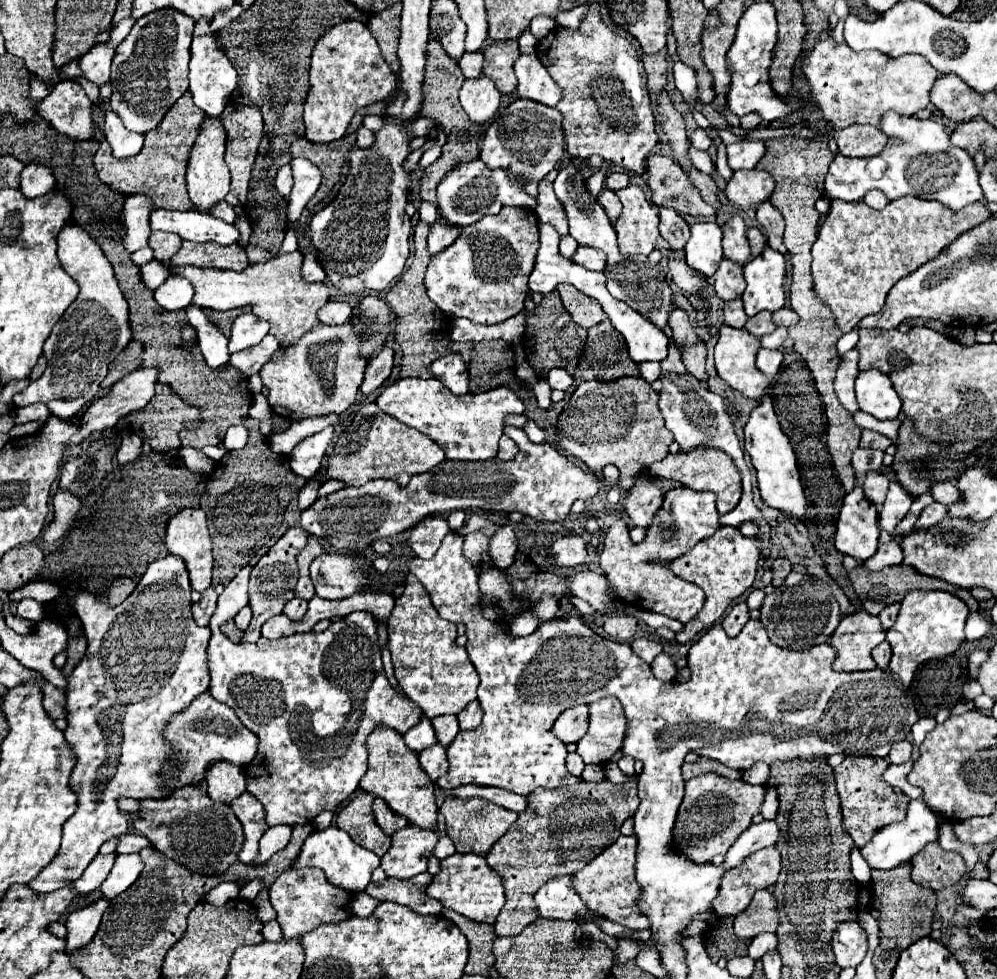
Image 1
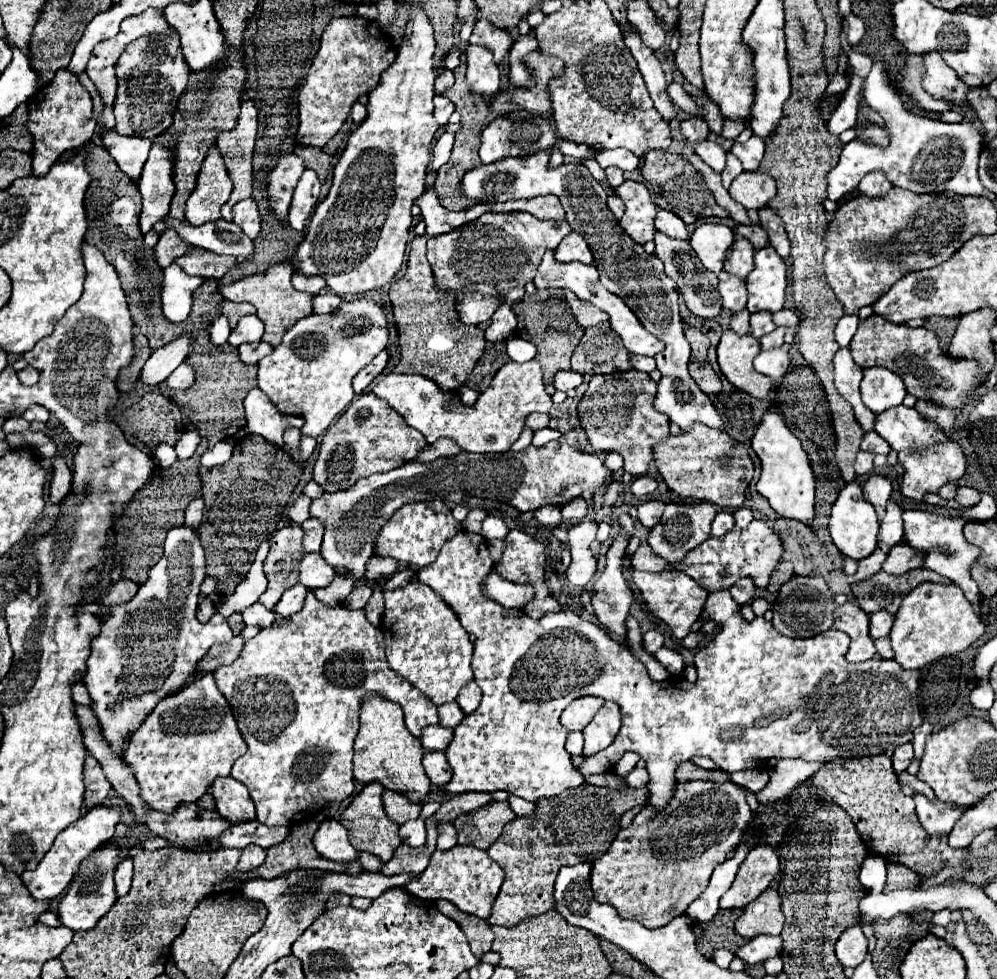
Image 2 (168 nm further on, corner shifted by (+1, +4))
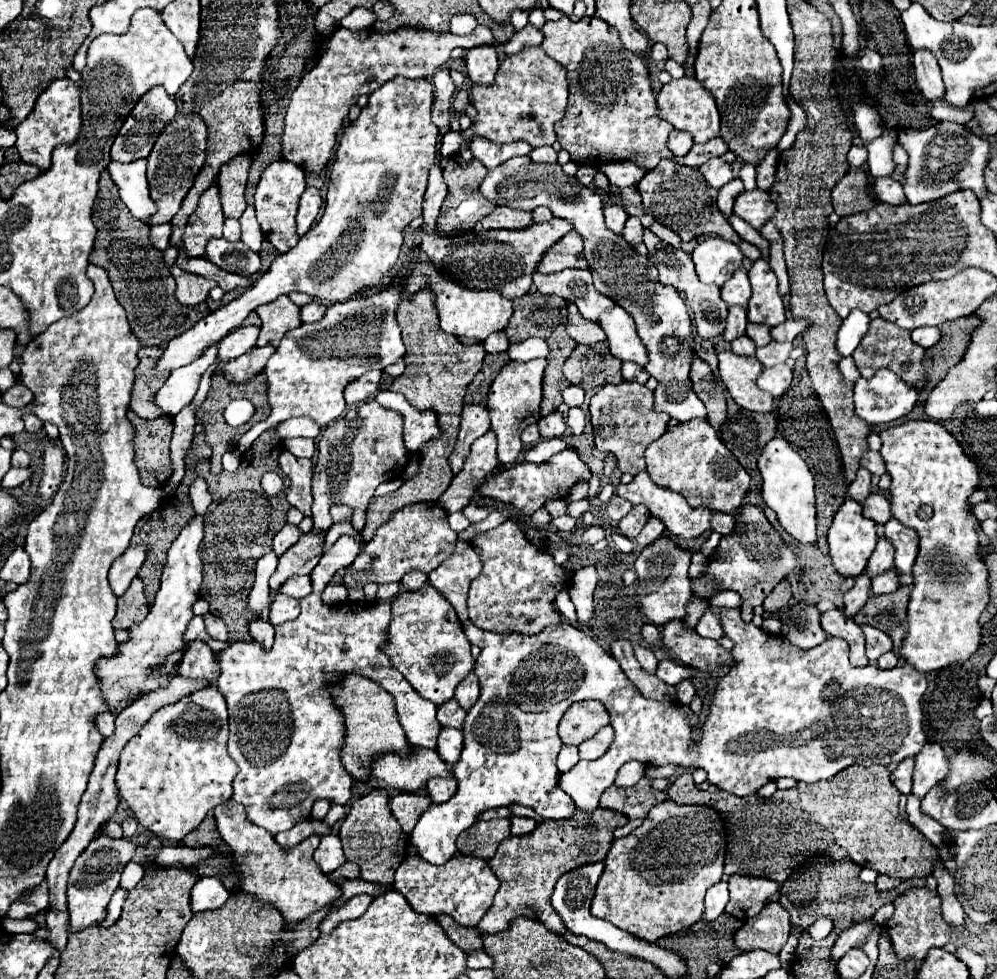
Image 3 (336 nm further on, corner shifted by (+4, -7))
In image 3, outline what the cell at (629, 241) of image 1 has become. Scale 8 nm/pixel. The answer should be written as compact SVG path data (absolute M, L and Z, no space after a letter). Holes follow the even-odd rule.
M630 216L628 222L626 222L626 226L624 226L622 236L624 236L624 240L628 240L628 244L636 246L636 244L642 242L642 232L644 232L644 228L642 228L642 224L640 224L640 218Z

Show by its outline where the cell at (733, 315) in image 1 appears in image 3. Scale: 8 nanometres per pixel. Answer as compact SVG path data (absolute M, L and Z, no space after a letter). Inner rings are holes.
M742 336L742 338L736 338L732 342L732 352L734 354L740 354L740 356L754 356L756 344L748 336Z

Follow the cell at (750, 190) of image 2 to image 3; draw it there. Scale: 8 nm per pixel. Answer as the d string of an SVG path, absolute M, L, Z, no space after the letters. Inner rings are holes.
M764 190L742 192L734 202L734 214L746 220L752 228L760 230L776 212L776 204L770 200L770 194Z

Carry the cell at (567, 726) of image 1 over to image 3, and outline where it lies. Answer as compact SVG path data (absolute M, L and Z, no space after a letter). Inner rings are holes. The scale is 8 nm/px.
M598 700L576 702L568 708L558 724L558 736L562 744L578 746L584 740L592 738L600 728L610 724L610 716Z

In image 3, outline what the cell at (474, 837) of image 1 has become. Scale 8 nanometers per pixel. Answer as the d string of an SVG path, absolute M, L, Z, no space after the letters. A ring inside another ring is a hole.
M496 818L482 822L478 820L468 830L458 836L456 848L466 856L476 856L480 860L490 860L496 854L498 844L510 836L510 820Z

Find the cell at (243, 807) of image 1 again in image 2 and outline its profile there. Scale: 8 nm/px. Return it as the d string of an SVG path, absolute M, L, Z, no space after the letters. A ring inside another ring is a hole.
M247 845L243 849L243 853L241 853L237 869L239 871L251 871L251 869L259 867L265 861L265 857L267 857L267 851L263 847L259 847L259 845Z

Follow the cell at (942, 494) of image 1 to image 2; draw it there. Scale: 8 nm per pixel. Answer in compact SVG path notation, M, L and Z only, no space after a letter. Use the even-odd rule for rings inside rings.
M959 487L957 495L955 495L955 501L963 507L971 507L979 501L979 491L973 489L973 487Z

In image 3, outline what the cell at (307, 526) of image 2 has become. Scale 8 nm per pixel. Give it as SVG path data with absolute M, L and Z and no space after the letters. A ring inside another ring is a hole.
M370 400L358 408L350 408L340 420L334 420L322 430L312 480L314 532L326 532L330 528L332 518L328 510L340 500L348 500L348 506L353 507L353 528L358 532L364 528L368 502L372 500L376 486L400 478L408 464L408 450L402 442L402 424L402 414L386 410L376 400Z

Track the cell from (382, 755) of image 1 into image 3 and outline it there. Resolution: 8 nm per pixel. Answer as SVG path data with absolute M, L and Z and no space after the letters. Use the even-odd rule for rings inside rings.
M344 674L332 686L332 700L344 714L346 738L340 748L340 756L344 768L350 772L354 780L366 780L368 766L372 764L378 752L400 752L402 756L406 756L408 742L404 728L398 722L394 700L380 684L366 676Z

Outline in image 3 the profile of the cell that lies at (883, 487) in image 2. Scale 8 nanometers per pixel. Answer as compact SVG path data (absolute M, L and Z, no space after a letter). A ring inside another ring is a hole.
M870 494L864 502L862 502L862 514L870 520L874 520L876 524L886 524L888 518L892 518L890 514L890 502L880 496L880 494Z

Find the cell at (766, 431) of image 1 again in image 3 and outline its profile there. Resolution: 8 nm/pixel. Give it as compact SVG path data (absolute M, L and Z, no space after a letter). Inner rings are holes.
M774 438L768 442L758 458L758 470L762 474L764 502L778 514L782 528L802 544L816 544L816 508L814 508L814 478L808 464L800 454L784 440Z

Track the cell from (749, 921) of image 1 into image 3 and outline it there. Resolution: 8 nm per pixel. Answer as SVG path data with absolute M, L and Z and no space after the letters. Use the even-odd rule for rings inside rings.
M770 902L760 910L760 914L742 924L734 934L734 944L744 952L766 950L778 954L788 940L790 926L790 914L778 902Z

